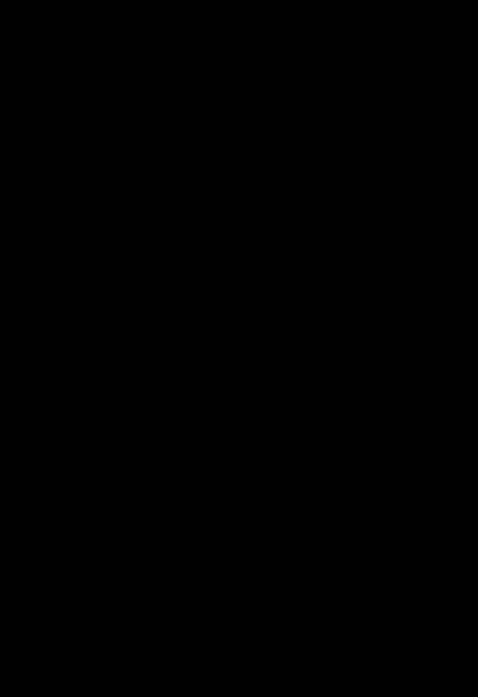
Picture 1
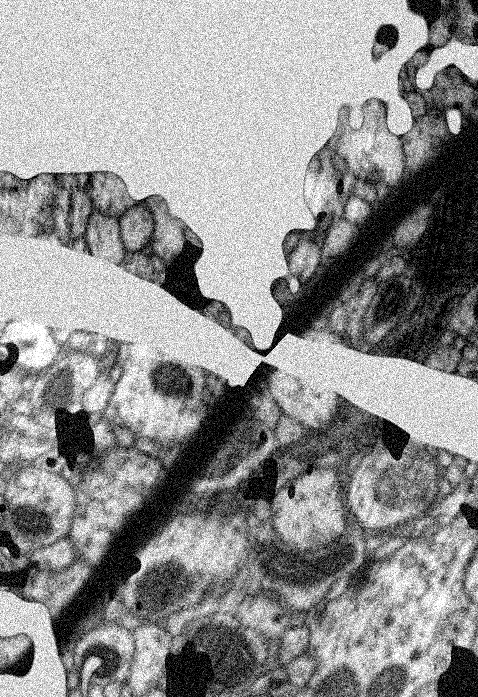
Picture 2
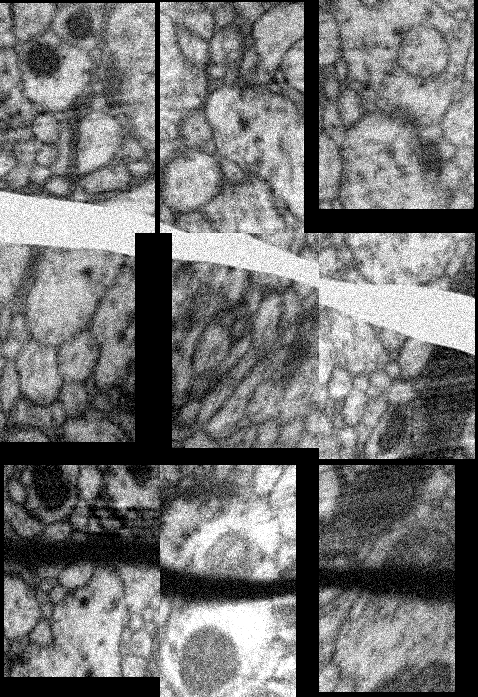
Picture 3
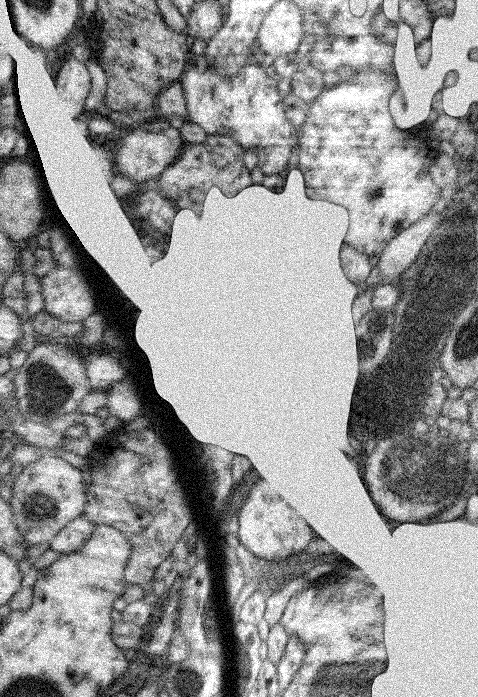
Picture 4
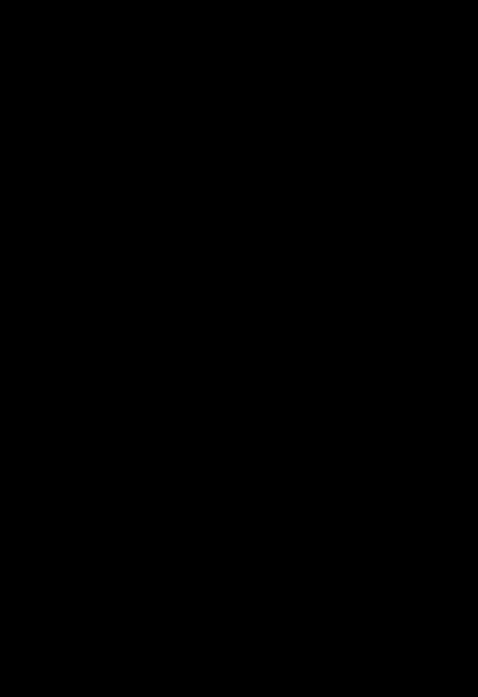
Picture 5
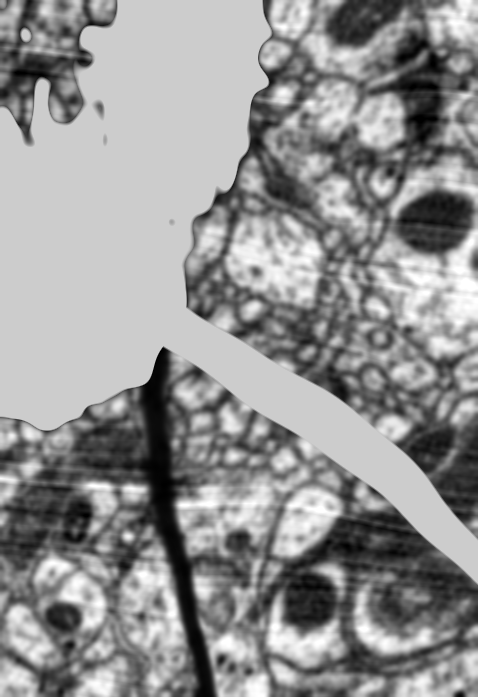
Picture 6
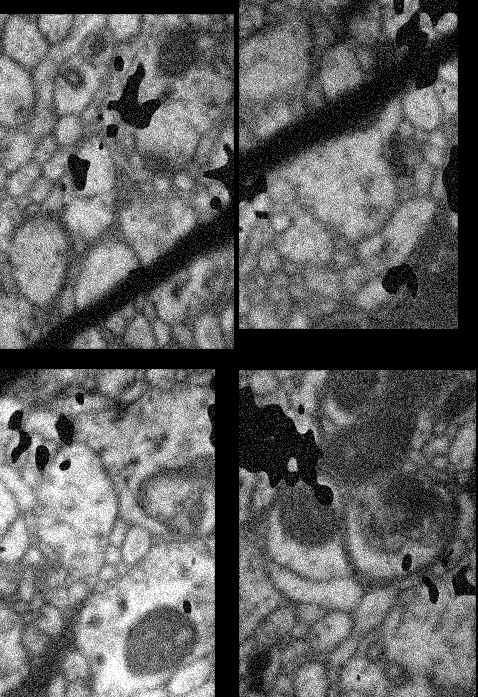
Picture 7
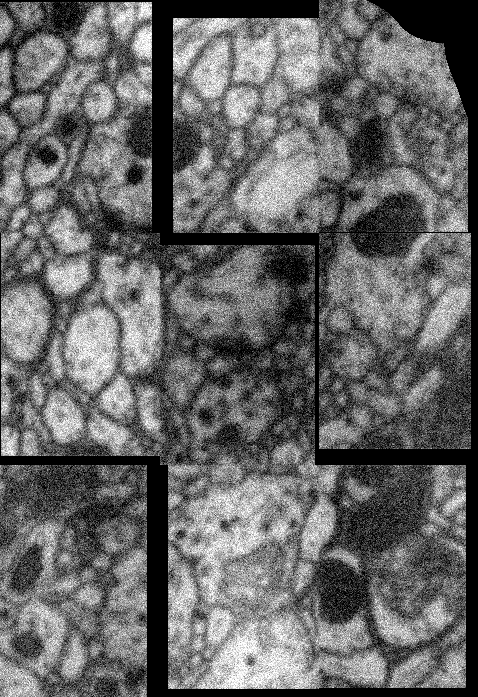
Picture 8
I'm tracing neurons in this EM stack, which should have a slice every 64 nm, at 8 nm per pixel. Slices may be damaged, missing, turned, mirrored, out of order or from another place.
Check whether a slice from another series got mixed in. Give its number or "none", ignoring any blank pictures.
none

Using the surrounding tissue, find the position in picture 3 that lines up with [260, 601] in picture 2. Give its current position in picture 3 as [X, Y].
[287, 659]

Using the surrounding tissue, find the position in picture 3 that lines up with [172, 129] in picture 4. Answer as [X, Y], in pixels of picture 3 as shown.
[205, 160]

